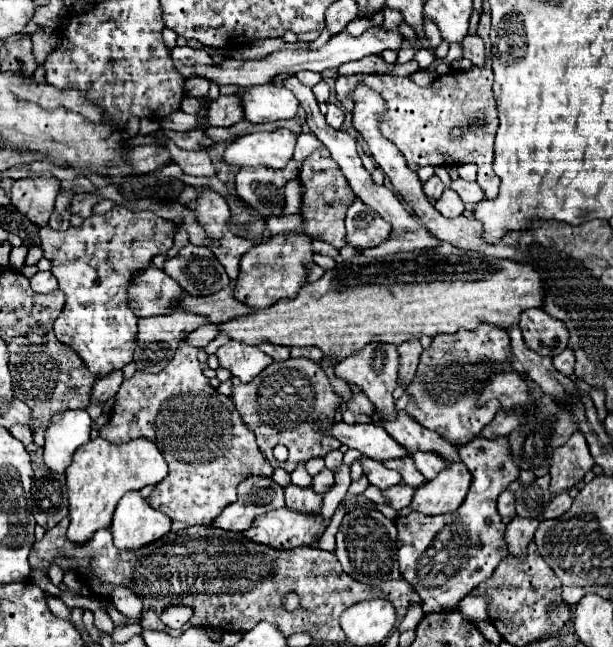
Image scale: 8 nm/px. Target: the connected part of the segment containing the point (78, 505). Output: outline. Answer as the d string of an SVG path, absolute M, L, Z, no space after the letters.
M103 438L89 440L73 454L73 462L65 470L69 498L69 530L67 538L73 544L85 544L91 536L111 526L117 502L131 490L141 490L149 484L159 484L167 476L167 462L159 448L149 440L131 440L129 444L109 444Z

